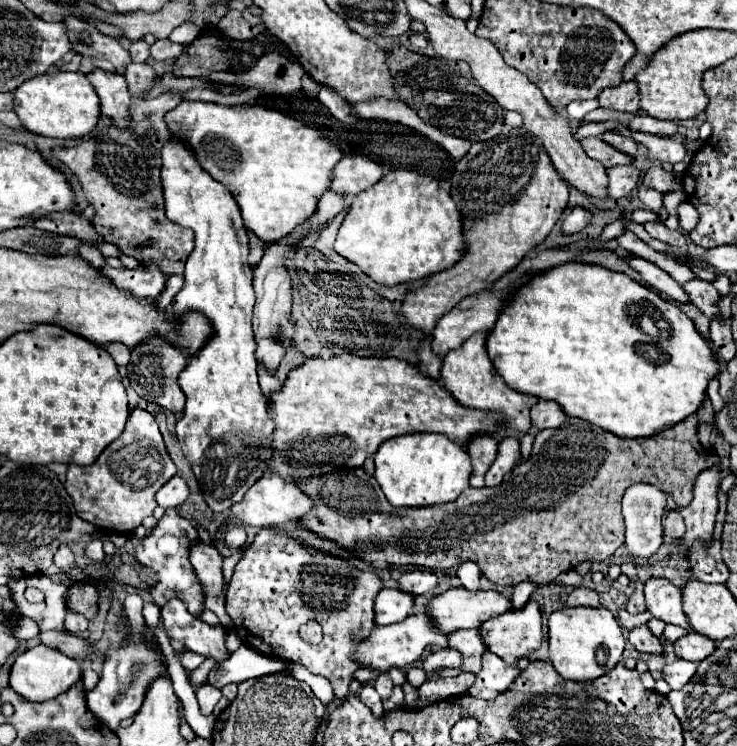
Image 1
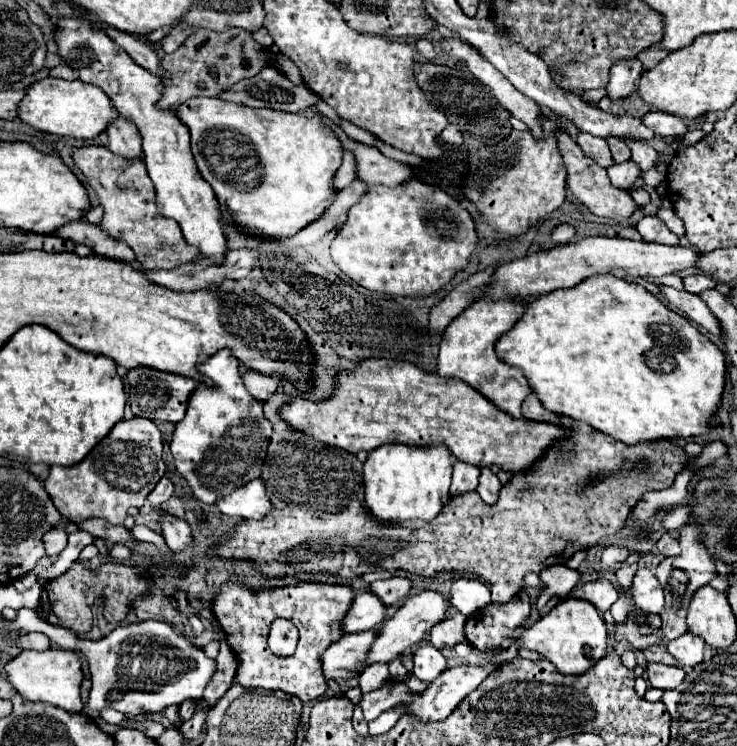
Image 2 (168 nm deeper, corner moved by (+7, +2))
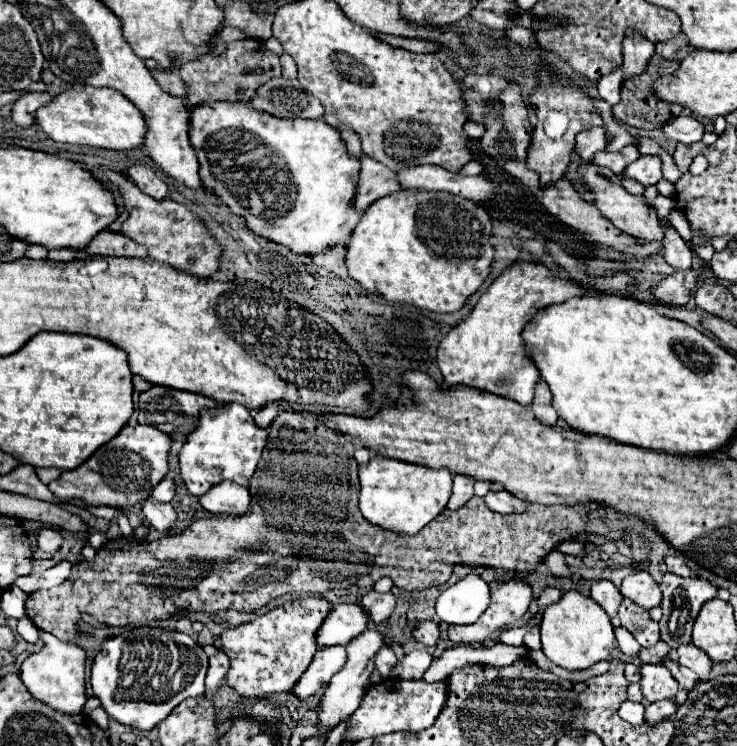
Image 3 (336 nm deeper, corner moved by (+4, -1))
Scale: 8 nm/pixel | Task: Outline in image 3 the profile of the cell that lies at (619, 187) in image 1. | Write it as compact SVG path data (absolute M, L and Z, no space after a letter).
M640 156L632 166L624 170L624 176L640 182L642 186L658 184L660 180L660 158L658 156Z

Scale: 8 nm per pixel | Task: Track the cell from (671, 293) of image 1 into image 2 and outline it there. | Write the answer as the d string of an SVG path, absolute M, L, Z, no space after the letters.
M659 287L665 293L665 299L675 305L687 319L695 321L697 325L701 325L705 331L709 331L715 337L721 337L721 325L717 321L717 317L711 313L711 309L705 305L705 301L693 293L687 291L677 291L673 287Z

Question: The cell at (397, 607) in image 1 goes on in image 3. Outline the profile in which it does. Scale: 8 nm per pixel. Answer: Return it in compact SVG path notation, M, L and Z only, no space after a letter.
M338 604L318 630L318 646L346 646L352 638L368 630L368 612L360 604Z

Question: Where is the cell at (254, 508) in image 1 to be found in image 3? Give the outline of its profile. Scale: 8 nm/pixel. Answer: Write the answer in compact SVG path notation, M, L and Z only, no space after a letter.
M228 480L216 484L208 494L200 498L200 504L212 514L230 514L230 516L244 516L250 512L252 494L246 486L232 484Z

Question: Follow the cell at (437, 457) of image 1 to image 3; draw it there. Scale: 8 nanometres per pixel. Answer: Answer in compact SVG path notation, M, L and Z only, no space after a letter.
M372 456L368 464L360 466L360 512L362 516L386 530L394 530L400 534L416 534L420 532L430 520L434 520L448 504L450 492L452 492L452 472L446 468L434 470L434 468L424 468L420 464L408 464L402 460L392 460L386 456Z

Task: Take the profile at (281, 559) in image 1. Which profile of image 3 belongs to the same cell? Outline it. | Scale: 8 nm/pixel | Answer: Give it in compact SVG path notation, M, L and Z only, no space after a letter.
M302 598L286 602L252 622L228 628L222 632L224 652L232 660L232 668L226 676L240 696L272 696L280 692L292 692L296 680L308 670L312 656L316 654L316 628L324 624L324 616L332 610L332 602L326 598Z

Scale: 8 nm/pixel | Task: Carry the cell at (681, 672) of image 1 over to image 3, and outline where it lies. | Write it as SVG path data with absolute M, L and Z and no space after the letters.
M642 664L640 668L640 686L642 694L648 702L656 702L662 698L674 698L678 694L676 678L662 664Z

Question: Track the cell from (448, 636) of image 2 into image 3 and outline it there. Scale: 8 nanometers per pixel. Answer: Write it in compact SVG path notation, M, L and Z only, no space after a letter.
M424 620L424 622L420 622L420 624L414 628L412 636L414 636L418 642L422 642L424 646L436 646L436 642L438 642L438 638L440 638L440 628L438 628L438 624L432 622L432 620Z

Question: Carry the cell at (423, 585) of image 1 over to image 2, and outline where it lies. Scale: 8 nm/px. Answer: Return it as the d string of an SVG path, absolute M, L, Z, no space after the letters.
M391 577L385 581L375 581L371 583L371 593L381 599L383 605L391 607L397 601L403 601L411 591L411 581L403 577Z

